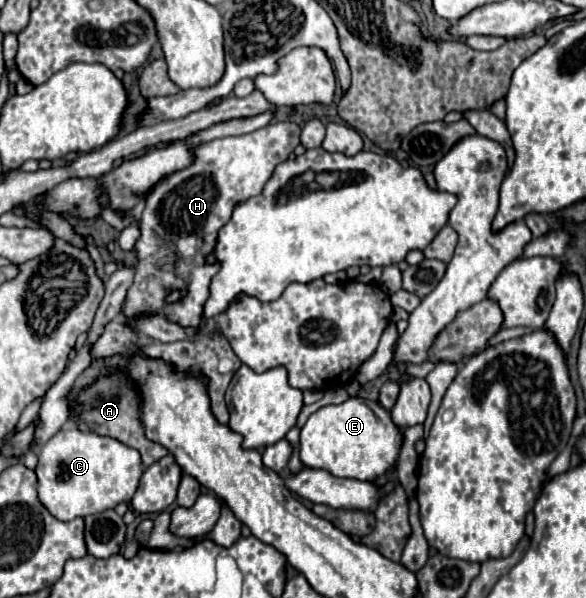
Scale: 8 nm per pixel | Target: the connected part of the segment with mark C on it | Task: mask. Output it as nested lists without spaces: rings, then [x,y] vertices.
[[[65,426],[61,428],[41,450],[39,450],[39,464],[35,468],[37,480],[39,480],[39,500],[41,504],[57,518],[57,520],[73,520],[83,518],[89,514],[97,514],[109,508],[115,508],[117,504],[125,502],[129,504],[133,494],[137,492],[139,478],[143,474],[141,468],[141,456],[135,448],[129,448],[121,444],[119,440],[111,440],[105,436],[95,436],[93,432],[81,432],[79,428]]]

